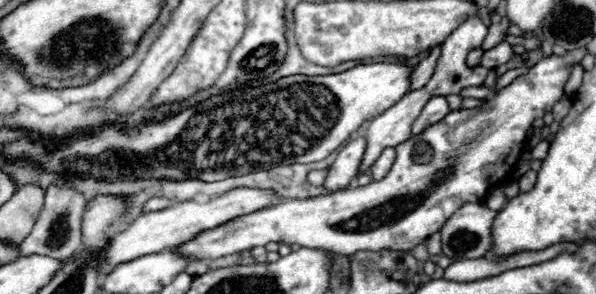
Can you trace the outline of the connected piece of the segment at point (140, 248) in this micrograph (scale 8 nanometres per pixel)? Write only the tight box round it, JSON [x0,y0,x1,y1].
[100,187,280,277]

